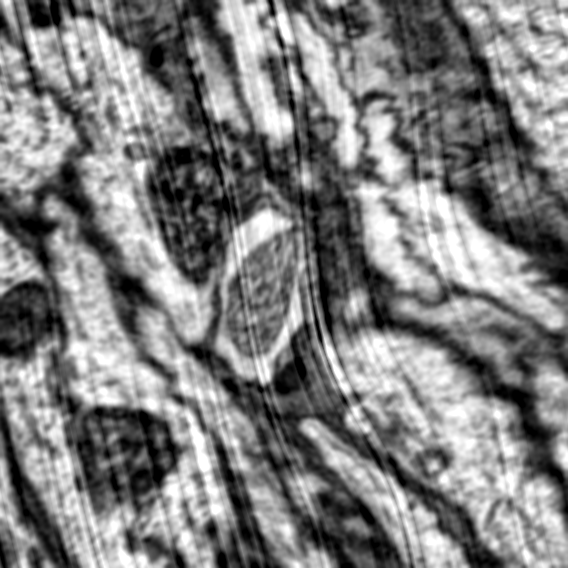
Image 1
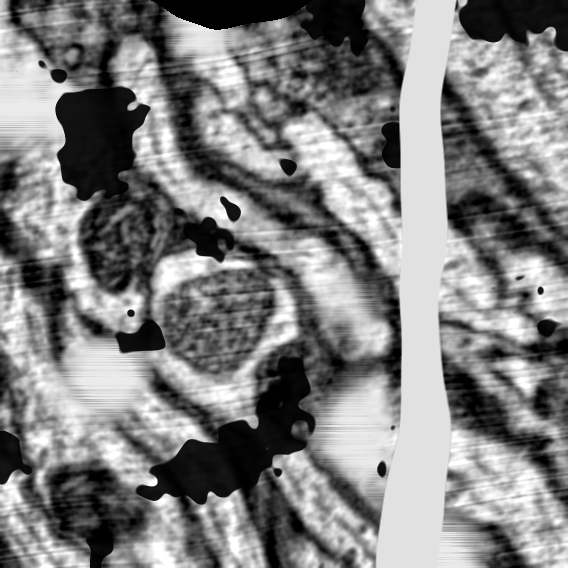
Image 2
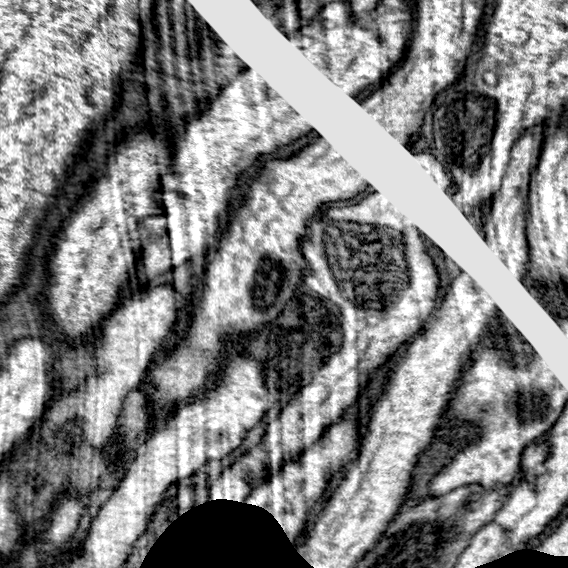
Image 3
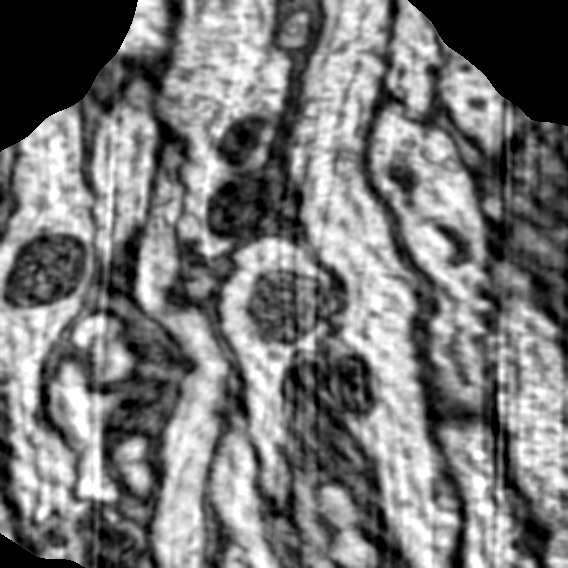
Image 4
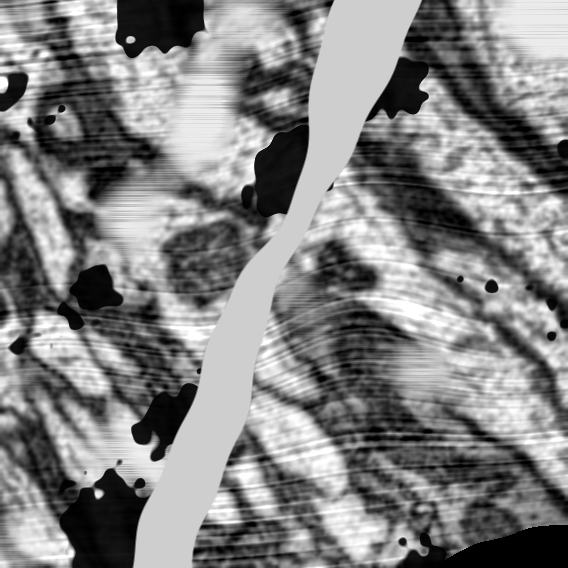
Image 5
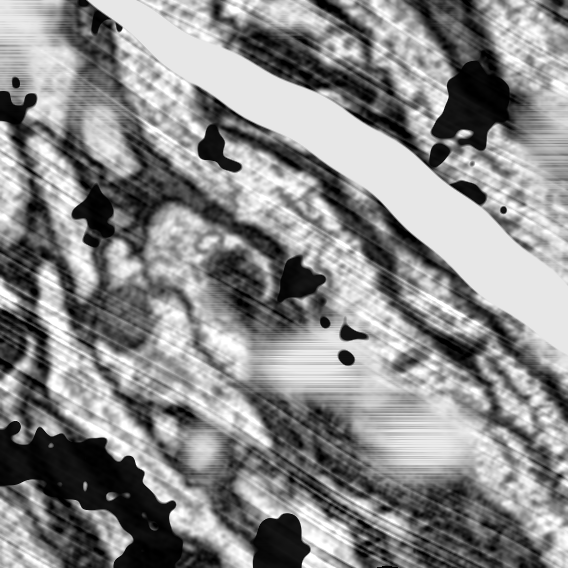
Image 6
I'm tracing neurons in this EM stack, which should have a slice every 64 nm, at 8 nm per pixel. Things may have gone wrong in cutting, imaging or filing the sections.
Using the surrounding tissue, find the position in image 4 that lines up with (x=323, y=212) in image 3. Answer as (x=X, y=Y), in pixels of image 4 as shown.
(x=348, y=282)

